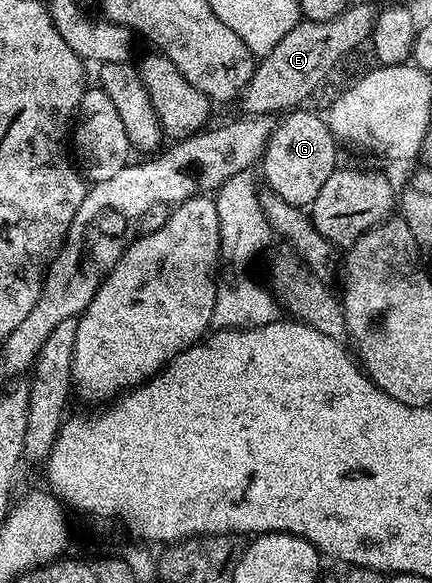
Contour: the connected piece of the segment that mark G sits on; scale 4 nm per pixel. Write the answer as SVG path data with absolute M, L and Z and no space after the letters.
M292 110L283 117L280 129L273 131L262 157L267 187L281 196L287 204L310 206L318 198L318 190L326 186L326 178L338 167L336 148L338 141L328 128L323 115L315 116L305 110Z

